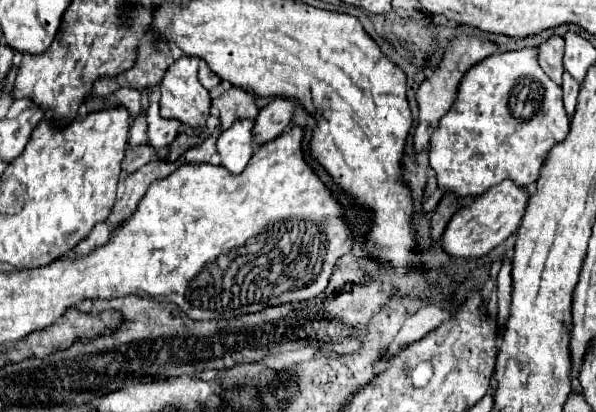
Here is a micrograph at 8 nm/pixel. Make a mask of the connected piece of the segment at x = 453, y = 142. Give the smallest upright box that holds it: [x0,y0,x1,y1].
[429,47,569,197]

